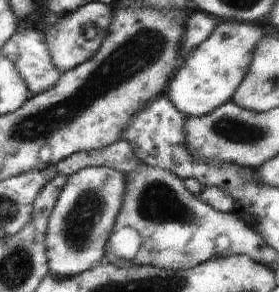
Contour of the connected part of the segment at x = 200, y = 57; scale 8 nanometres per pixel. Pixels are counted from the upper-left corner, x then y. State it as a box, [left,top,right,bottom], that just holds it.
[166,22,263,118]

